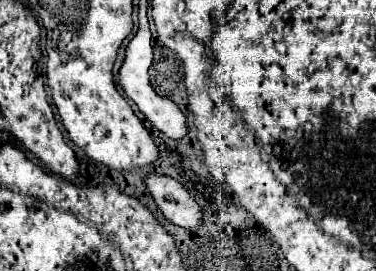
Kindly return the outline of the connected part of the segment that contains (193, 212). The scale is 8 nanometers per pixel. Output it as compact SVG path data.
M155 173L149 175L145 185L167 221L185 229L197 229L203 225L201 207L179 181Z

